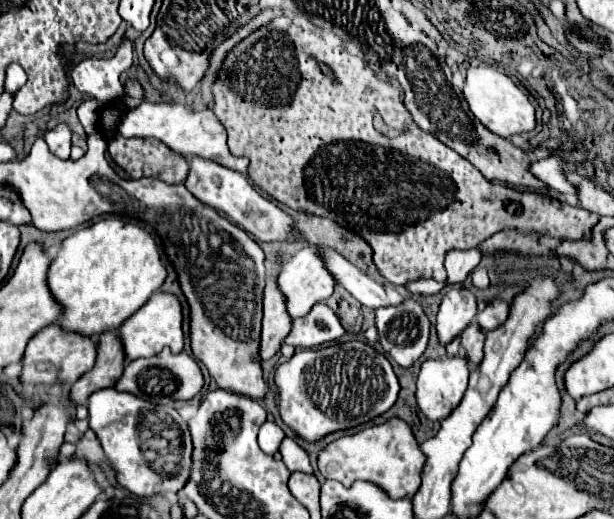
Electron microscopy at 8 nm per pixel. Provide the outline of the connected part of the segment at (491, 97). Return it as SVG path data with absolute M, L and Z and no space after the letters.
M470 67L466 85L464 85L464 97L468 101L468 107L472 115L492 133L500 137L510 137L516 133L530 133L536 127L536 109L530 103L528 95L502 71L492 67Z

